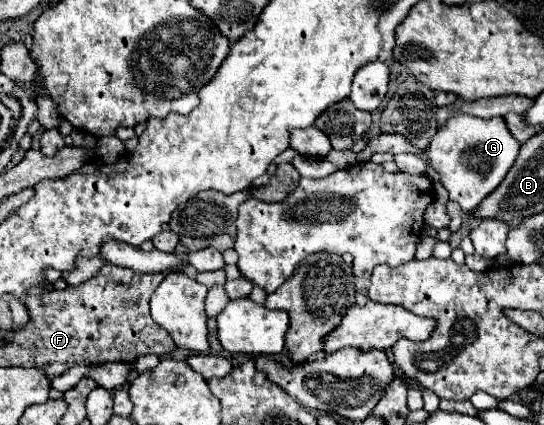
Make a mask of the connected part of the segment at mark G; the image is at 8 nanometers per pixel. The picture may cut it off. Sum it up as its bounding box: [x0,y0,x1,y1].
[428,114,520,212]

